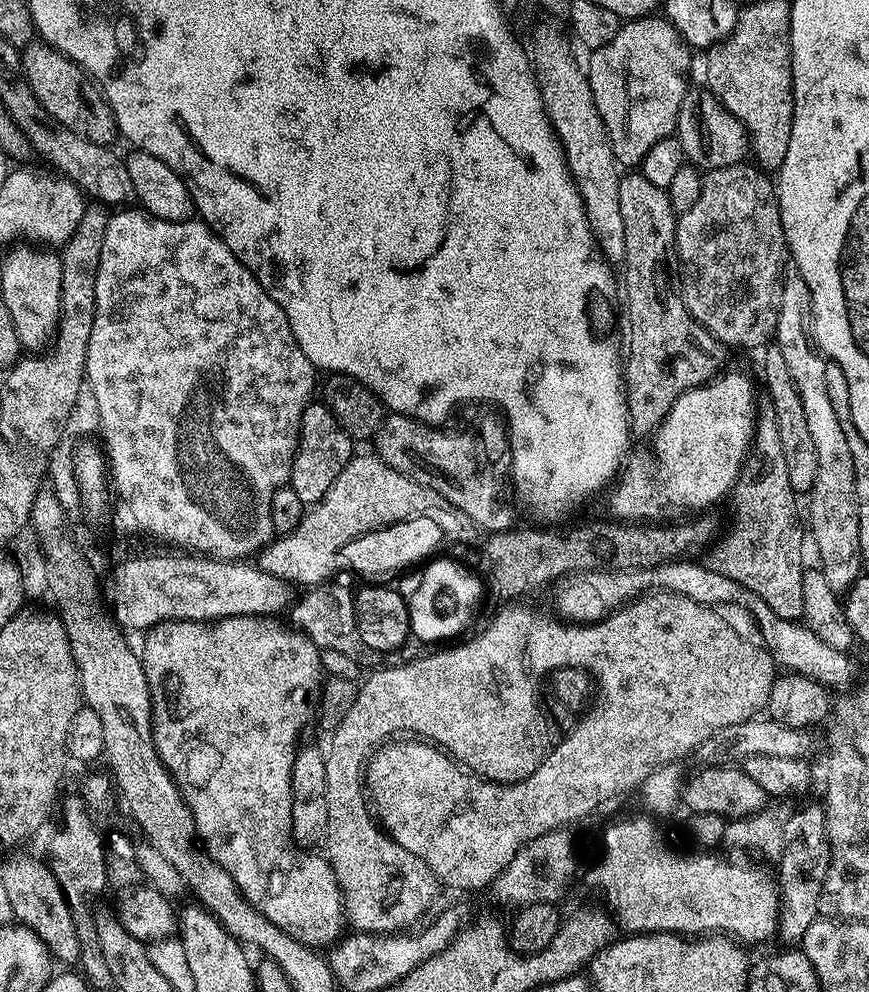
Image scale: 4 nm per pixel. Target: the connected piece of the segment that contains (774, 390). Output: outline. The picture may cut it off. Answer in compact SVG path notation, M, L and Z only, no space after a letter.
M775 346L763 349L764 361L760 368L764 371L764 384L768 387L768 400L772 403L772 416L776 437L780 439L782 454L786 458L786 474L790 474L790 486L797 494L811 493L818 478L818 453L810 435L806 413L802 407L802 398L798 398L798 386L794 386L794 378L790 378L790 369L782 358L782 350Z

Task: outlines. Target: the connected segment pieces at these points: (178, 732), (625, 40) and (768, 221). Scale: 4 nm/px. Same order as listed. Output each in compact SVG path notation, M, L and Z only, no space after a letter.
M228 616L215 623L202 620L167 620L147 629L144 640L142 659L148 685L152 687L154 705L154 731L157 748L164 759L169 772L184 793L184 801L190 806L196 819L196 830L203 847L216 861L227 870L240 887L240 892L256 908L274 922L286 934L290 934L298 942L307 944L317 950L324 950L327 944L335 945L341 939L340 931L346 924L346 899L332 865L327 863L323 855L315 856L312 852L303 852L292 831L292 791L290 790L290 774L294 766L296 750L301 743L300 731L313 719L318 693L322 687L322 669L320 667L321 649L308 639L303 632L291 630L289 627L279 628L271 624L271 619L262 616Z
M660 14L637 16L621 23L618 34L614 34L606 46L591 49L589 56L592 57L586 63L588 85L594 106L598 106L598 114L608 131L617 165L628 170L635 169L646 154L650 154L650 146L654 146L654 142L662 142L662 138L675 133L678 110L690 87L689 81L684 81L684 75L692 64L691 54L690 46L680 36L680 31Z
M752 162L707 169L702 176L698 202L677 215L674 256L678 261L678 291L686 310L690 310L692 317L721 345L745 344L759 349L775 337L780 313L780 282L786 267L784 254L786 258L780 203L776 201L773 181Z

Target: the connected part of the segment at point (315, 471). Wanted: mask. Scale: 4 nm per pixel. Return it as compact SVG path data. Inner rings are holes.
M309 402L304 405L304 413L300 419L300 441L296 447L296 457L292 467L292 479L290 486L298 498L306 506L317 504L334 486L334 478L342 474L349 460L354 455L354 441L348 435L348 431L334 418L332 411L328 409L327 403Z

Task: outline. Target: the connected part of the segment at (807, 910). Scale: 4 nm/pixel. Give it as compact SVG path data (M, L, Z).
M820 804L796 808L786 822L785 852L778 861L778 884L782 896L784 892L784 909L779 909L778 926L786 939L803 941L806 930L810 930L810 922L814 922L818 906L822 902L831 857L825 809Z

